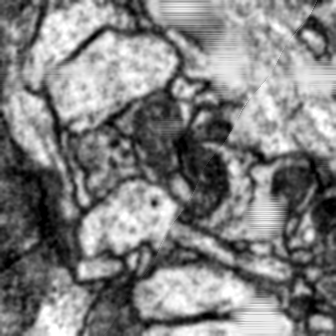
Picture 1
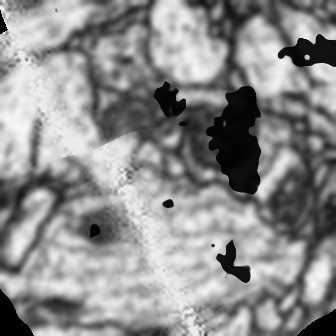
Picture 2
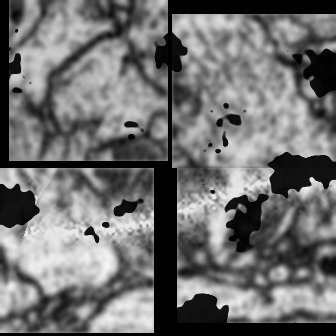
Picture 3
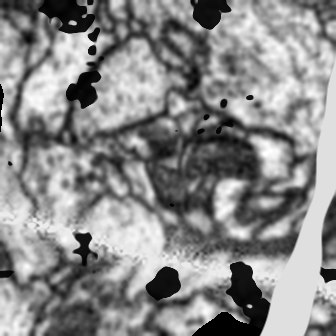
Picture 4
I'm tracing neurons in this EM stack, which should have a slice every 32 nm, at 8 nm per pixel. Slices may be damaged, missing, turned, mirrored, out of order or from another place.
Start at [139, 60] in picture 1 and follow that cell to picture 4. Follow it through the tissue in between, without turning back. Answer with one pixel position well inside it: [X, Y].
[130, 83]

